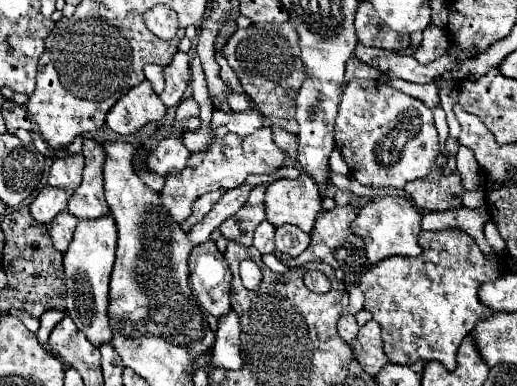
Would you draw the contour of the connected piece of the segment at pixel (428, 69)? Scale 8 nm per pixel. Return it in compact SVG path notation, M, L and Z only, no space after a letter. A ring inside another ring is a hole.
M358 44L356 48L356 58L360 58L362 62L370 66L376 66L388 76L396 76L408 82L418 82L418 84L432 82L436 76L452 71L452 68L457 65L457 60L448 54L430 64L420 64L414 56L406 56L406 54L382 50L382 48L368 48L362 44Z

